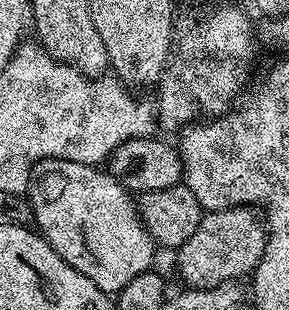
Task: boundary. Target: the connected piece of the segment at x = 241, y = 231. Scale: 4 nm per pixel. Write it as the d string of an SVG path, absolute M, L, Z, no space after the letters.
M242 206L239 208L214 208L206 211L202 215L199 227L195 229L195 234L183 242L181 248L176 249L177 268L181 271L181 276L186 280L189 288L220 288L232 285L233 280L240 276L248 277L265 253L265 238L267 235L267 225L262 213L253 206Z

